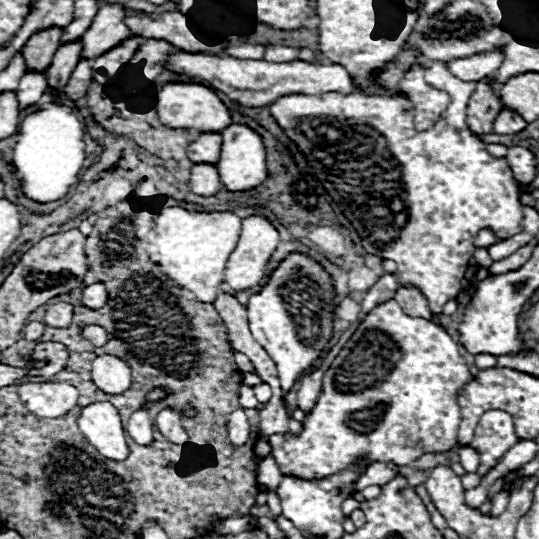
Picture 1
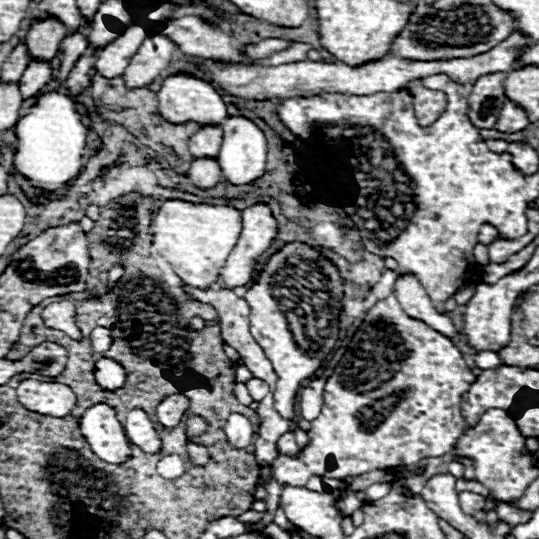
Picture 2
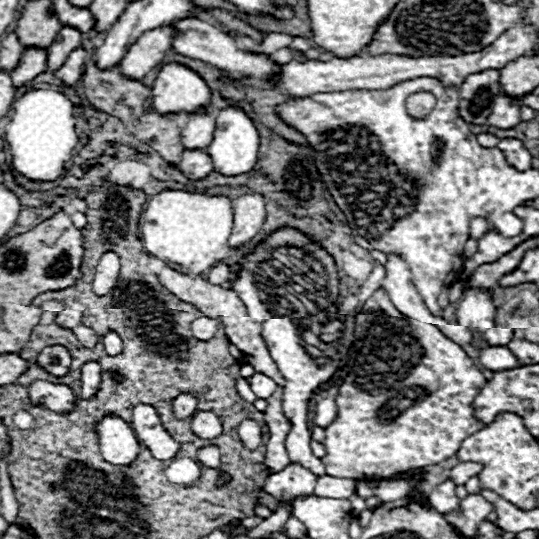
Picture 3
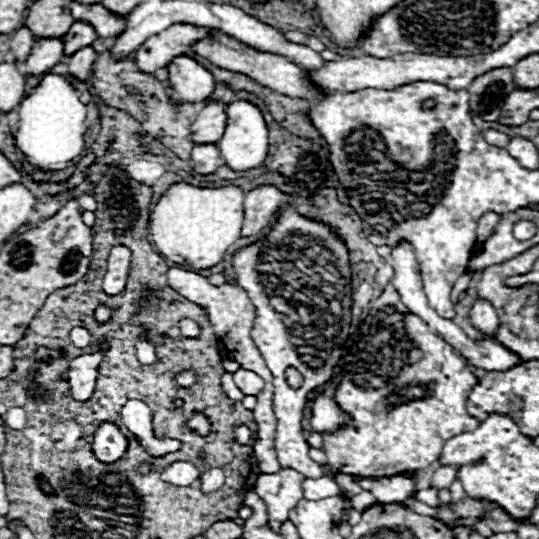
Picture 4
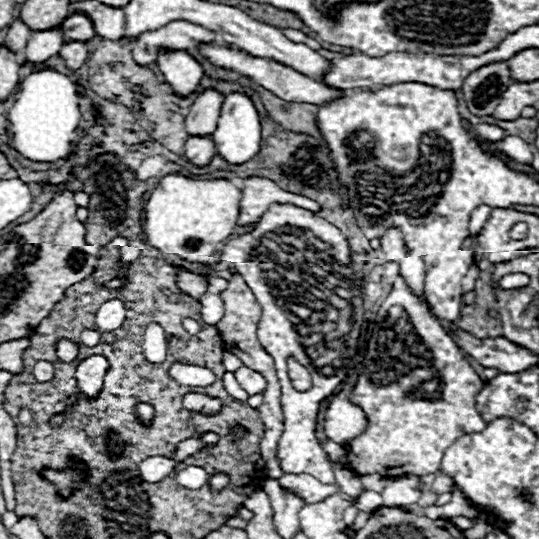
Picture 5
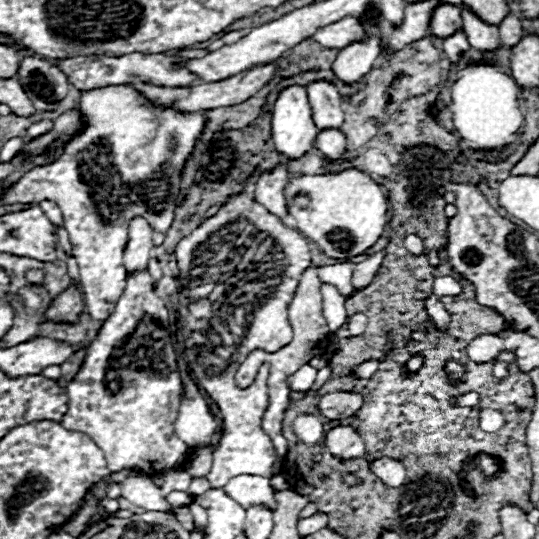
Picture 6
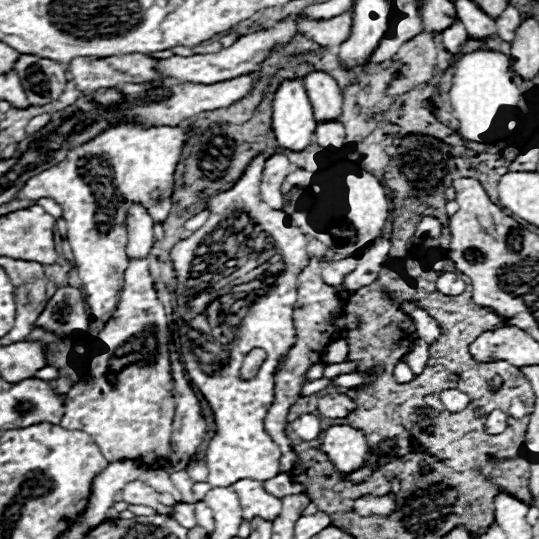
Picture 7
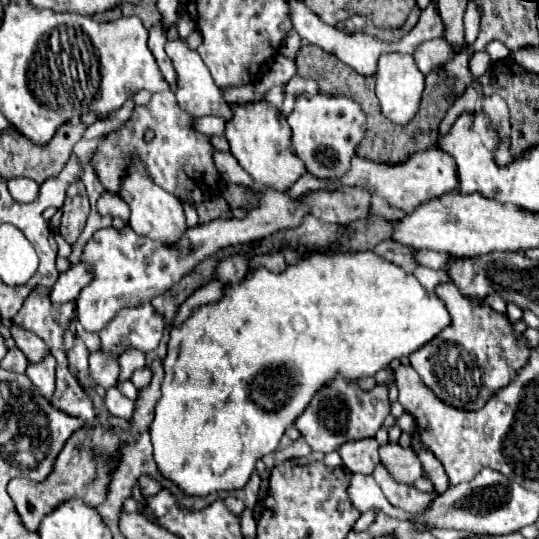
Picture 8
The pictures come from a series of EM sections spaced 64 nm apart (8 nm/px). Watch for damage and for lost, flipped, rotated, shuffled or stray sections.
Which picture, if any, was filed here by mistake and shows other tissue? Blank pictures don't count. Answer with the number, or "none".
8

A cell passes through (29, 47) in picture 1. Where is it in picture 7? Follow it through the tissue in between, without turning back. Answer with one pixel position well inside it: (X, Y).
(491, 1)

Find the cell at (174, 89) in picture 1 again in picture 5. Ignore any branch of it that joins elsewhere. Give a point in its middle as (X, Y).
(183, 74)

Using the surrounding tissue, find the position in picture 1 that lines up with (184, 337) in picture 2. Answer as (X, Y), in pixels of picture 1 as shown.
(184, 337)

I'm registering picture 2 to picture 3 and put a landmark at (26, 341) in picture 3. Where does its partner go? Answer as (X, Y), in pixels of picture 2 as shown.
(17, 340)

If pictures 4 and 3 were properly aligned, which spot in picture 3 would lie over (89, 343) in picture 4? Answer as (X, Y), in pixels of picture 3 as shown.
(98, 344)

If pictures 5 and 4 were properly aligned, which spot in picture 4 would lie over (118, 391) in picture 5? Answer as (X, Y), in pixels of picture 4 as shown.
(111, 391)

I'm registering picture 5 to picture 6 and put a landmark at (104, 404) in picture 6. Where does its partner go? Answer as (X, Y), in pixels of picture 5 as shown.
(441, 404)

